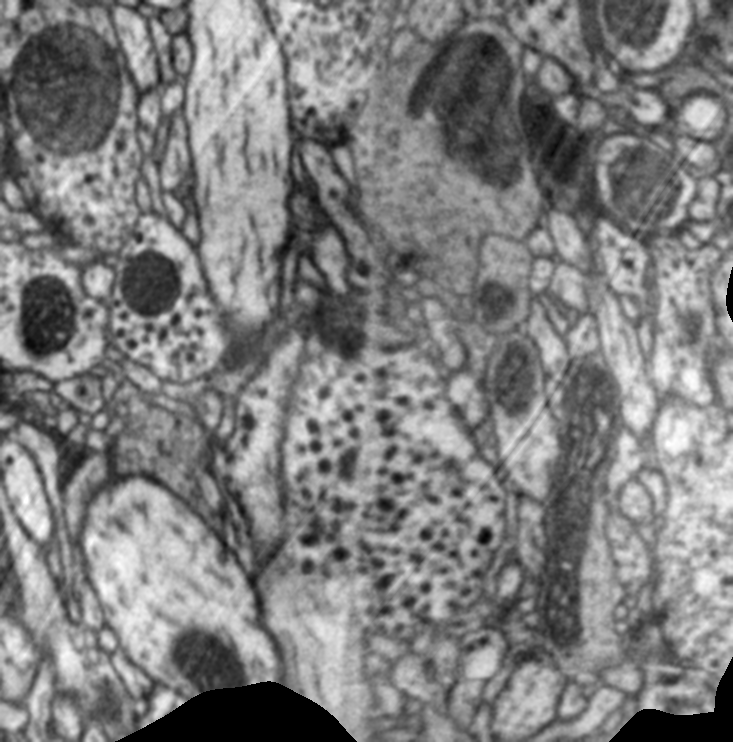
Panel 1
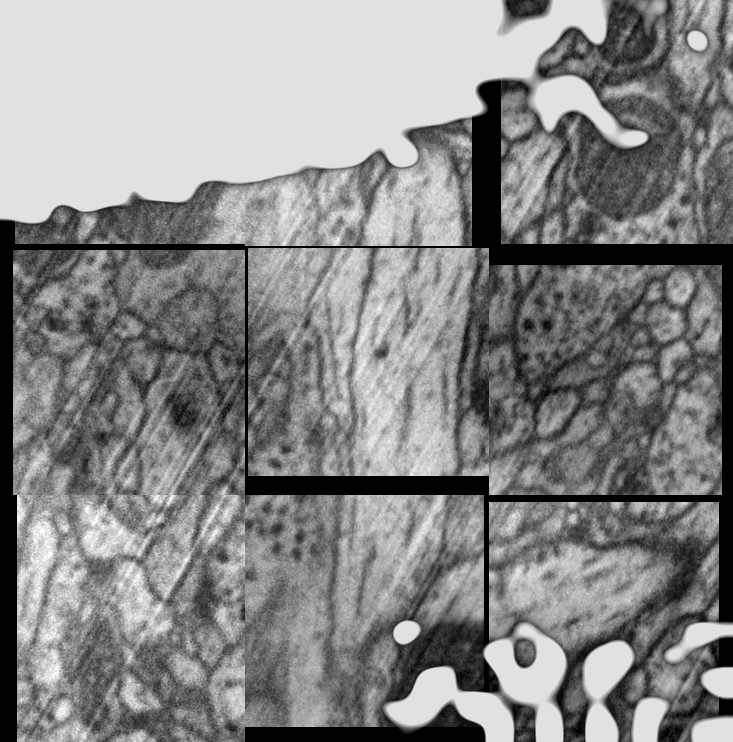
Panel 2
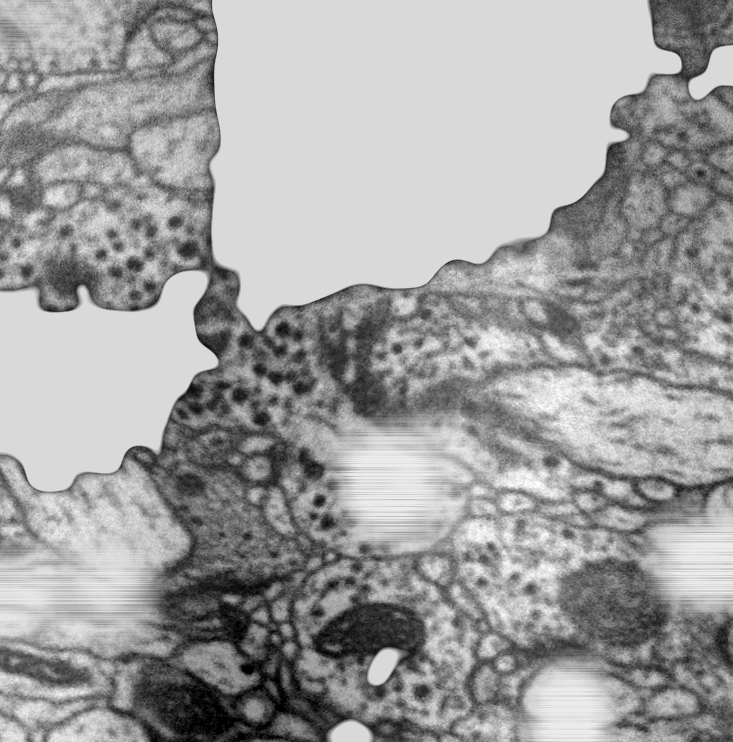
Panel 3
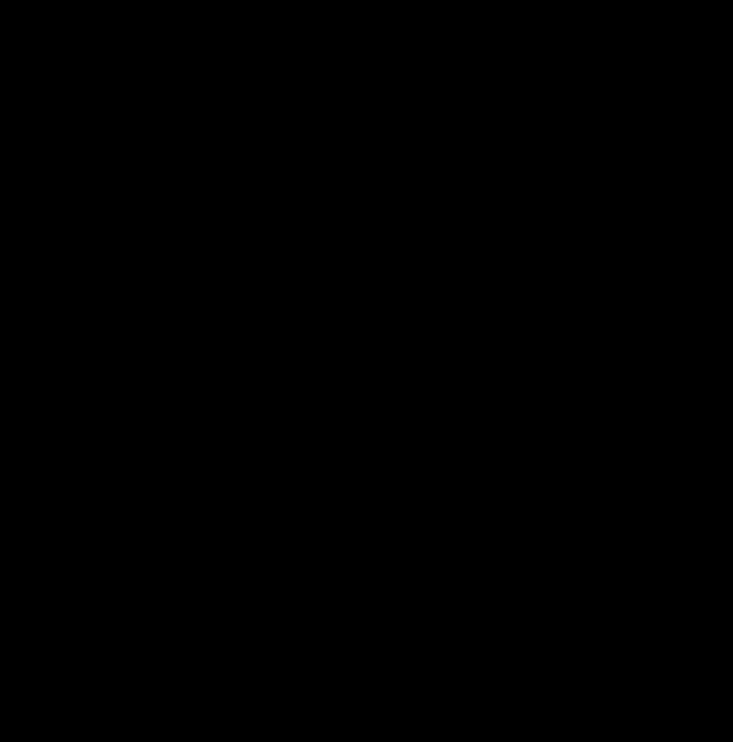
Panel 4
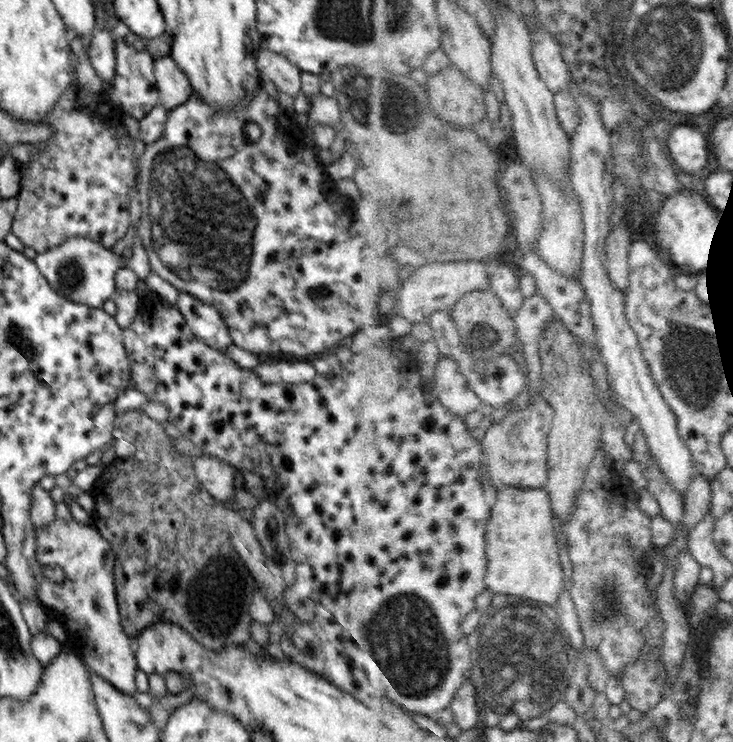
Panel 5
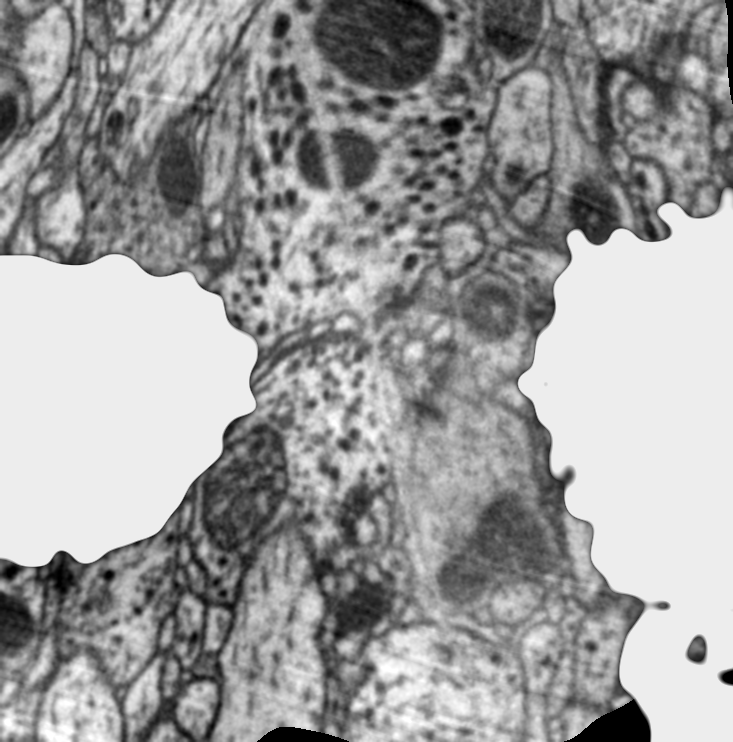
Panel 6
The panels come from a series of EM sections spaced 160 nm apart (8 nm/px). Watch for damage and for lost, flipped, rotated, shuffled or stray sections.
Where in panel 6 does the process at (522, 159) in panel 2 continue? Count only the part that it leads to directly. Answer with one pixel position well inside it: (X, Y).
(144, 697)

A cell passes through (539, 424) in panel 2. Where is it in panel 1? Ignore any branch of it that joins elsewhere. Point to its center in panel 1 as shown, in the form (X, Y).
(99, 282)

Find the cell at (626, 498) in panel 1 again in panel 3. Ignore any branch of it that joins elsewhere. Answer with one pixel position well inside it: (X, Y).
(183, 35)

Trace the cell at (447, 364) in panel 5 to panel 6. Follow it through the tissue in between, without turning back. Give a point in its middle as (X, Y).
(465, 244)

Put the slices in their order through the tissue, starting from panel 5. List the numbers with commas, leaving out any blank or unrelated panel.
5, 6, 3, 1, 2

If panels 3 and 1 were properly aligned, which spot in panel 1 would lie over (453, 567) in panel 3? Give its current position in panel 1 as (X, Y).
(98, 242)

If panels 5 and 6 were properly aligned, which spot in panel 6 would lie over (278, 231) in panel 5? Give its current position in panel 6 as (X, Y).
(313, 465)

